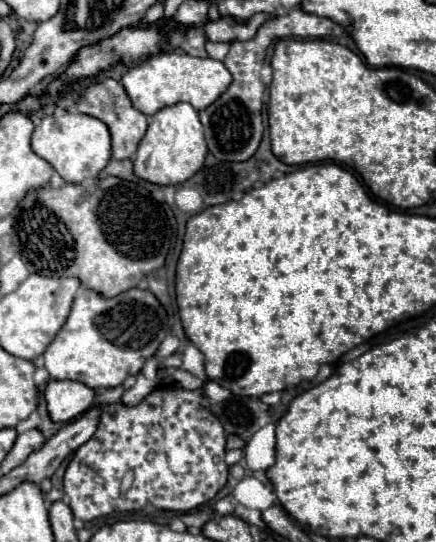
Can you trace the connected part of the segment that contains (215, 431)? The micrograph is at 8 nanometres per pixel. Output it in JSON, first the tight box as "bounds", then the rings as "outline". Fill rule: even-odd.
{"bounds":[63,386,229,522],"outline":[[[161,386],[139,406],[129,408],[121,402],[109,404],[99,418],[95,434],[75,452],[65,472],[63,486],[69,496],[73,516],[83,522],[91,522],[113,512],[141,510],[147,504],[159,510],[187,512],[209,502],[225,486],[229,468],[225,464],[225,430],[221,422],[201,406],[201,400],[201,390]]]}

